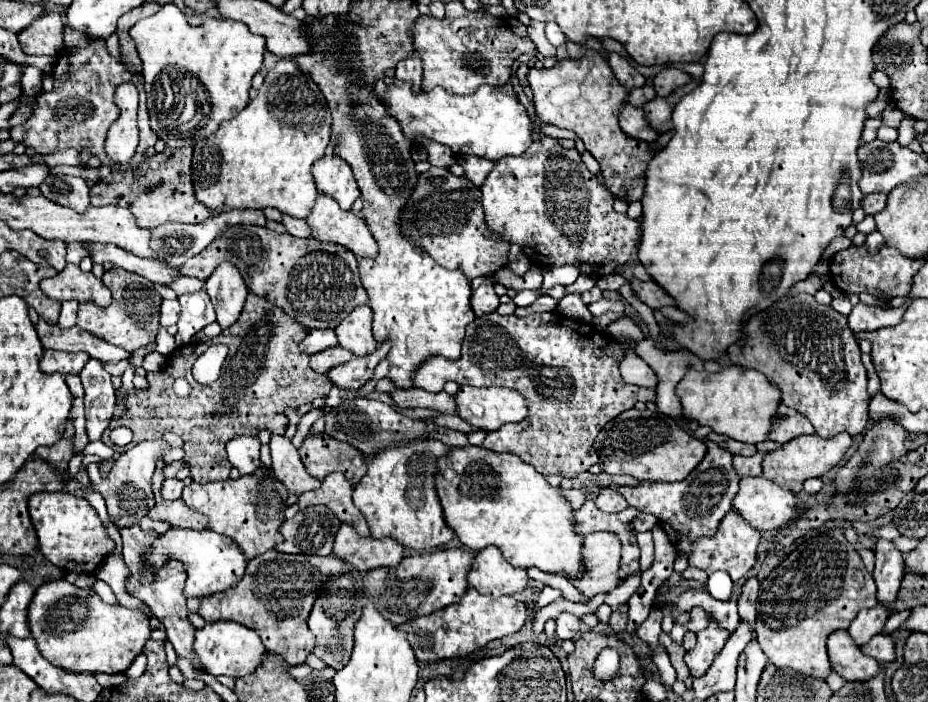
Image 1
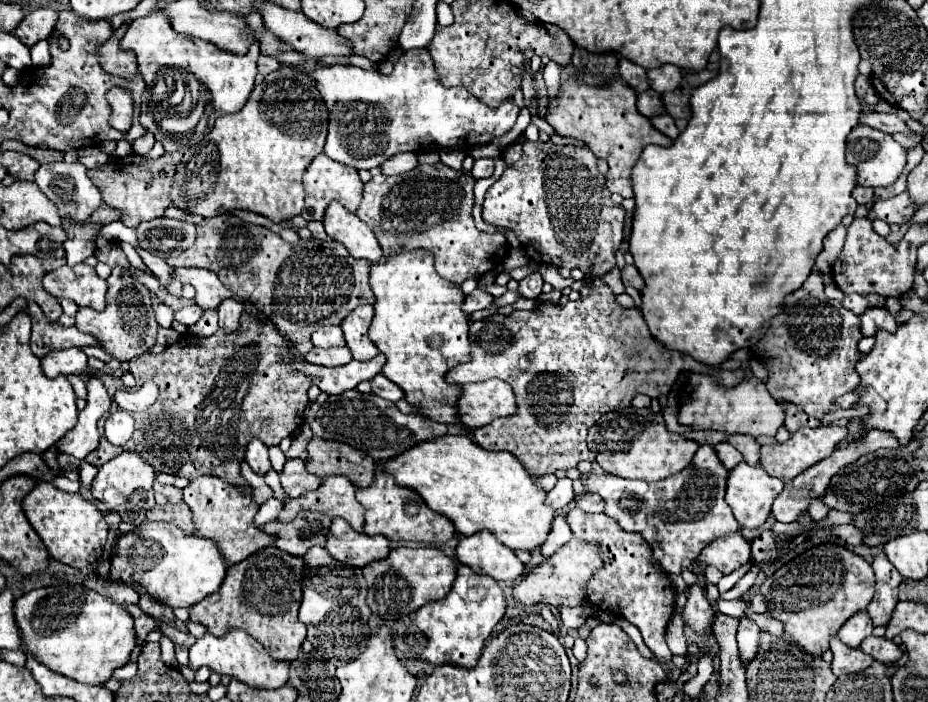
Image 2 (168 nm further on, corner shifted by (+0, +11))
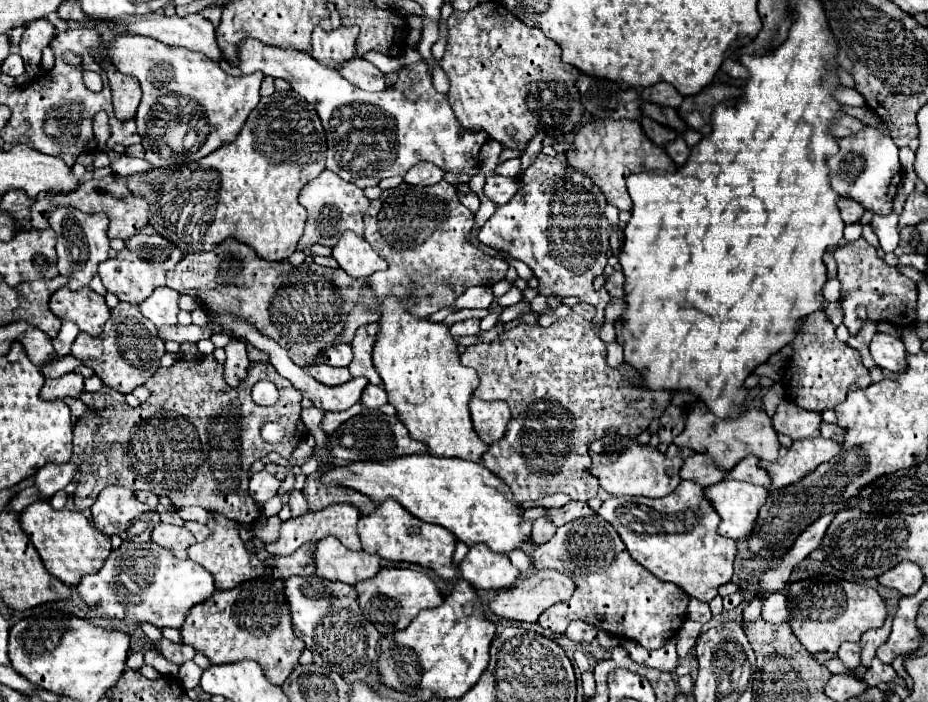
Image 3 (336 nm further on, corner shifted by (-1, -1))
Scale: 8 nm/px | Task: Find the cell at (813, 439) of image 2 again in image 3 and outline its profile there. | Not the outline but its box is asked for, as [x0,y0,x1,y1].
[759,437,841,489]

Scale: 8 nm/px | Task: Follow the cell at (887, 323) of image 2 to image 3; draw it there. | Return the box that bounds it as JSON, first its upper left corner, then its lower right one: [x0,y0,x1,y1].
[871,333,905,373]

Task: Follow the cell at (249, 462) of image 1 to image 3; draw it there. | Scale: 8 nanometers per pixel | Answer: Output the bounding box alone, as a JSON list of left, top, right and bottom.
[249,469,281,505]

